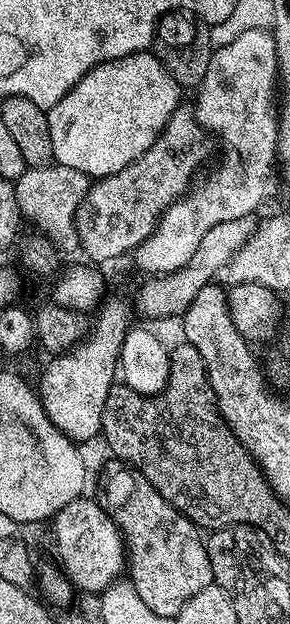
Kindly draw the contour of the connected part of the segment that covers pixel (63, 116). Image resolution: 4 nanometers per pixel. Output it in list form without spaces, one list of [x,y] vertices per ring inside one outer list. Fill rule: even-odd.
[[[155,52],[131,53],[122,59],[114,59],[94,67],[71,91],[66,95],[62,95],[62,99],[58,99],[58,103],[54,108],[47,110],[48,122],[50,123],[50,143],[54,147],[55,164],[62,167],[74,167],[74,171],[82,171],[90,179],[109,177],[118,171],[122,171],[122,167],[130,167],[130,163],[134,163],[134,159],[138,159],[138,155],[145,153],[150,147],[150,143],[154,143],[154,139],[158,139],[160,132],[168,126],[170,115],[181,104],[180,96],[182,96],[180,84],[172,78],[170,71],[164,66],[163,61]]]

